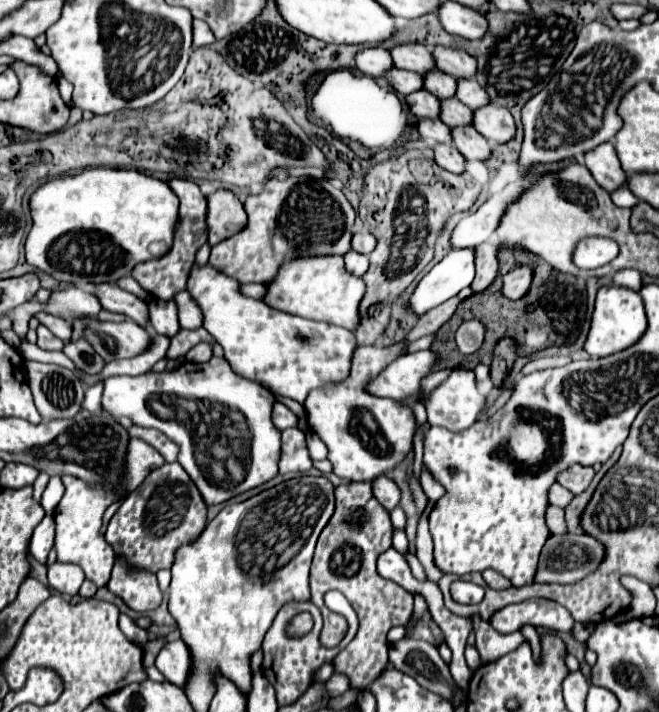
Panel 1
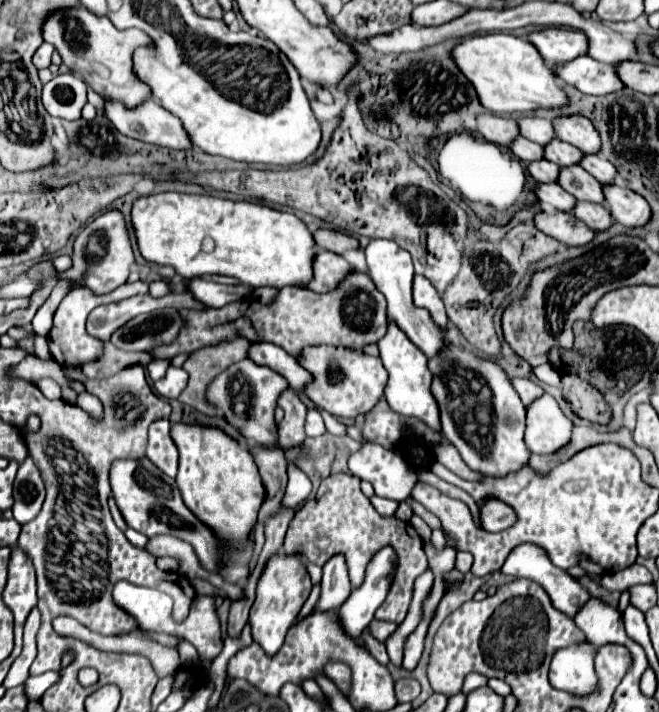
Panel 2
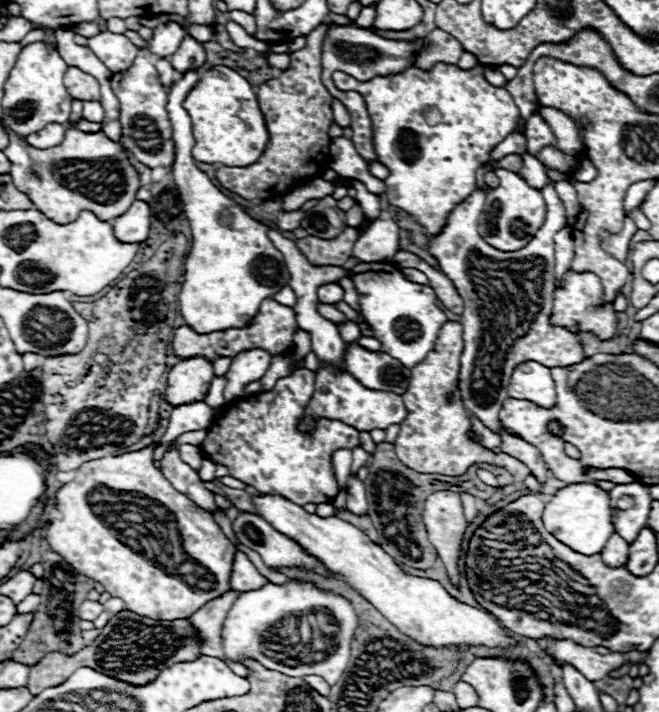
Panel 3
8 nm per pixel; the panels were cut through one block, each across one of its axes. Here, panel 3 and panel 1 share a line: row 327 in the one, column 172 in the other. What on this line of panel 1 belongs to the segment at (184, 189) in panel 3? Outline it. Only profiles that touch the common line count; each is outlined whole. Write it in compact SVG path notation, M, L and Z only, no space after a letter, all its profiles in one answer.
M88 168L76 176L50 180L30 198L34 224L26 238L26 260L60 282L86 282L94 286L106 282L114 286L120 278L130 276L136 264L160 258L170 250L180 222L178 208L180 202L170 184L138 170Z

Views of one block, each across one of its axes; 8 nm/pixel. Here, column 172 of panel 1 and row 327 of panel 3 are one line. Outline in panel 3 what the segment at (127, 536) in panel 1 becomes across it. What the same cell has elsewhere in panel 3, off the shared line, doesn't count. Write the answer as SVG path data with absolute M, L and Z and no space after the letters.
M548 178L548 184L544 186L544 202L546 202L546 220L542 228L534 234L534 240L516 252L500 252L486 244L478 232L478 216L484 206L486 192L476 190L464 204L460 204L450 216L448 224L440 232L440 236L430 238L430 252L436 256L440 270L454 282L456 290L460 292L464 300L464 312L462 312L462 340L464 340L464 352L460 358L460 392L462 402L468 412L472 412L486 428L496 432L500 428L498 422L498 410L502 402L508 398L508 382L512 368L524 360L536 360L544 364L546 368L554 366L572 366L584 360L584 352L578 344L578 336L568 332L562 326L550 326L548 316L552 312L552 294L554 294L554 234L568 226L566 208L562 200L558 198L554 190L554 180Z

